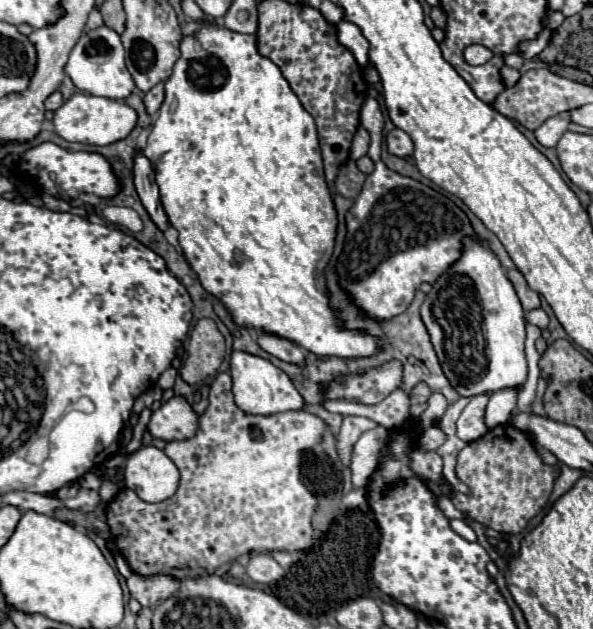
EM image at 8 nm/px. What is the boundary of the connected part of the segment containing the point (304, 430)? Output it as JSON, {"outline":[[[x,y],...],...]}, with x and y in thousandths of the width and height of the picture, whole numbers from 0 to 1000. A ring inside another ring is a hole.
{"outline":[[[368,595],[354,614],[354,642],[334,665],[334,684],[317,700],[290,700],[280,706],[280,725],[304,747],[304,773],[297,785],[277,798],[250,801],[226,779],[206,776],[179,808],[179,827],[199,868],[226,913],[236,916],[290,916],[320,922],[358,914],[374,897],[398,893],[408,881],[462,878],[462,874],[516,874],[526,868],[526,817],[533,792],[506,763],[506,719],[540,706],[550,674],[519,655],[489,652],[455,661],[418,658],[395,642],[391,604]]]}

